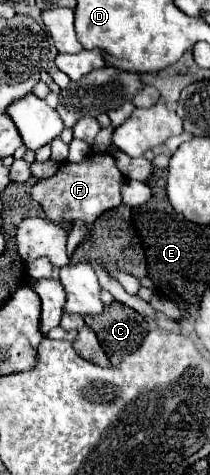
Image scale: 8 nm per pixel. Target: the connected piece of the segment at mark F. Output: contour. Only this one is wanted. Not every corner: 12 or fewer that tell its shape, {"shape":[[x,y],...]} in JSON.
{"shape":[[113,155],[61,163],[31,187],[55,225],[121,203],[125,177]]}

